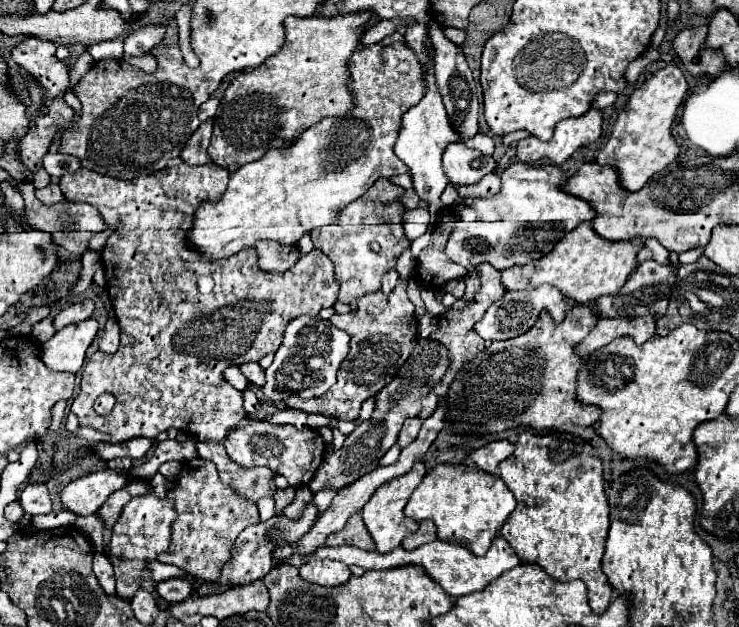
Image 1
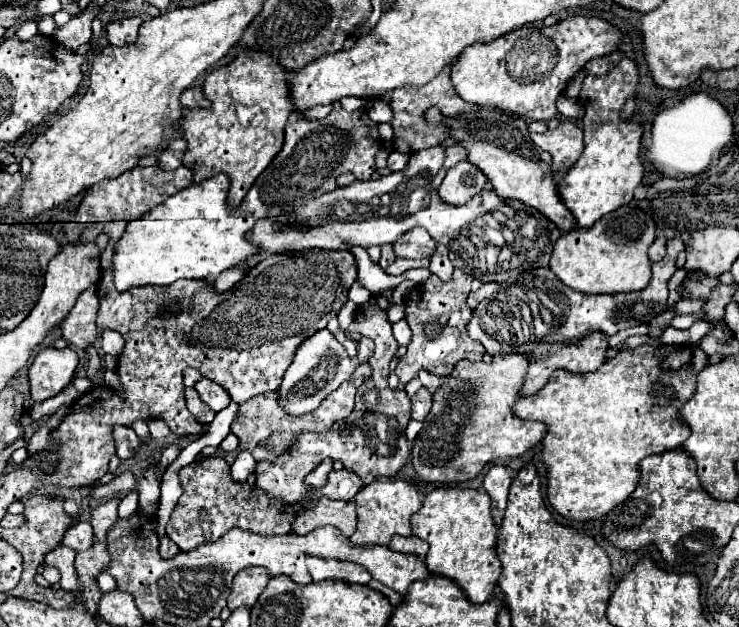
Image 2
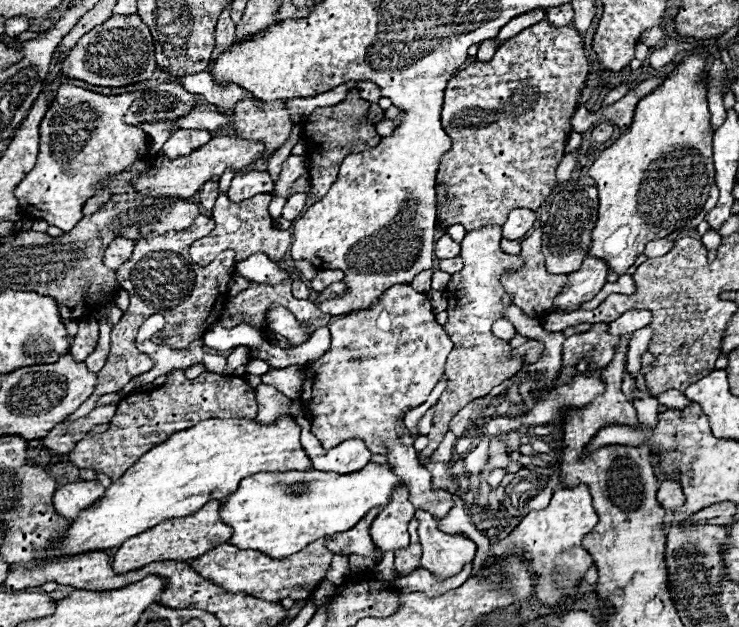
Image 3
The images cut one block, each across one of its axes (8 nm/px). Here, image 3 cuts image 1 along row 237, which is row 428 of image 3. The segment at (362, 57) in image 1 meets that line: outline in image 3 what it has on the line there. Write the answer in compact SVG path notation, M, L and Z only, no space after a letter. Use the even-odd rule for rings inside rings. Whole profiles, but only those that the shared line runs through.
M282 416L270 426L262 426L250 418L202 420L192 428L172 434L170 438L148 450L130 470L126 470L120 480L112 482L100 502L80 512L78 520L72 522L70 530L60 538L56 548L62 548L66 554L80 554L88 550L108 550L120 546L134 534L150 530L164 520L194 514L210 500L228 498L230 494L234 494L234 490L238 490L240 480L248 478L250 474L258 474L264 470L300 470L300 456L304 456L304 450L300 448L300 426L292 416Z

